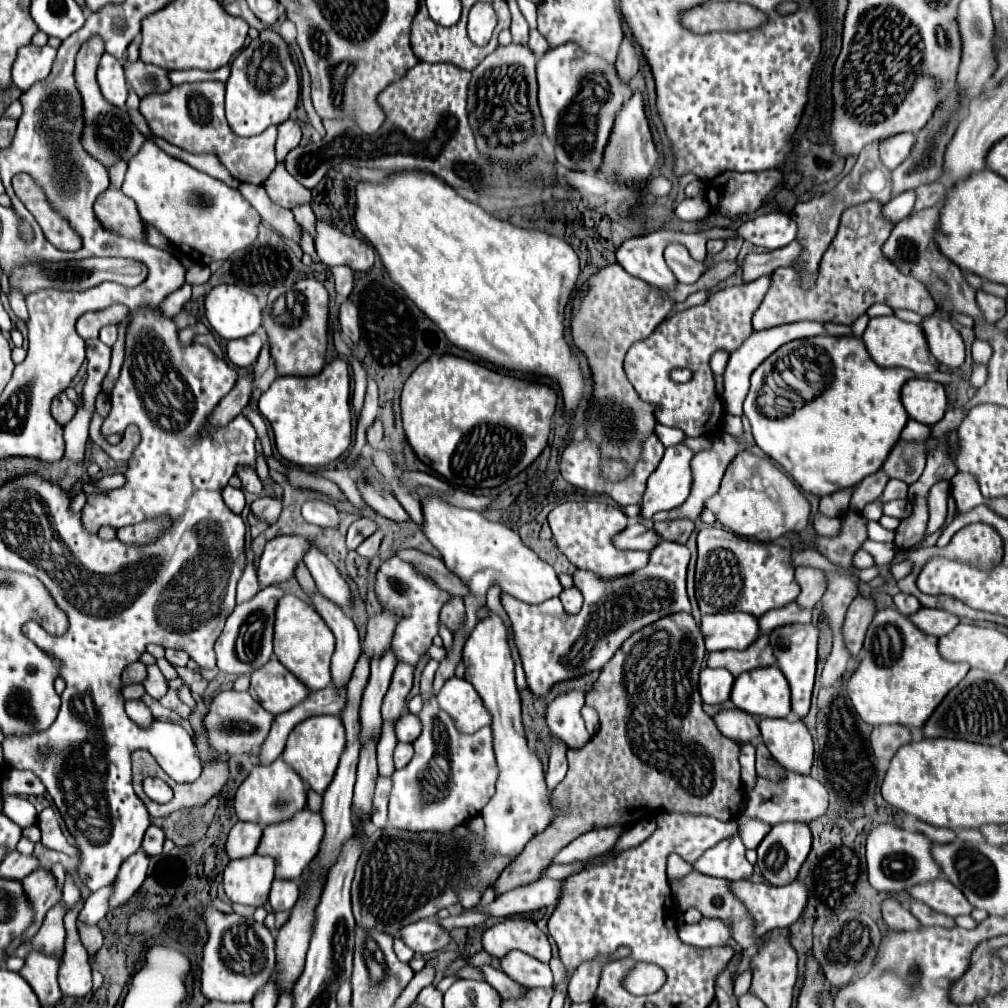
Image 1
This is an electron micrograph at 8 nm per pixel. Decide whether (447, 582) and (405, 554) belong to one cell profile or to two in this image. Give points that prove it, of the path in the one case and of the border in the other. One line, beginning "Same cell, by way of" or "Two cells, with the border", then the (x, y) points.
Same cell, by way of (424, 566)

